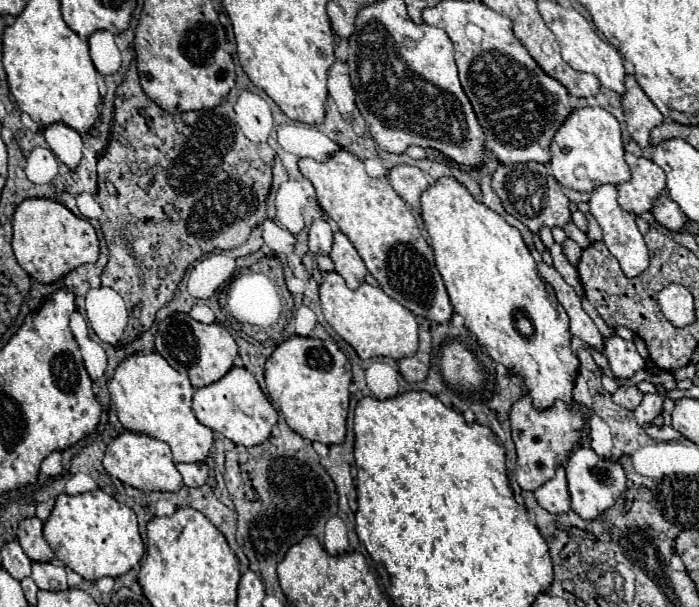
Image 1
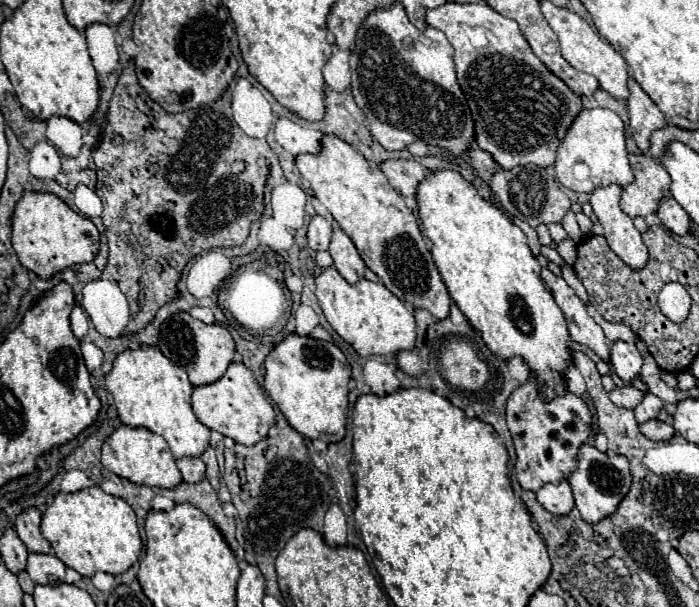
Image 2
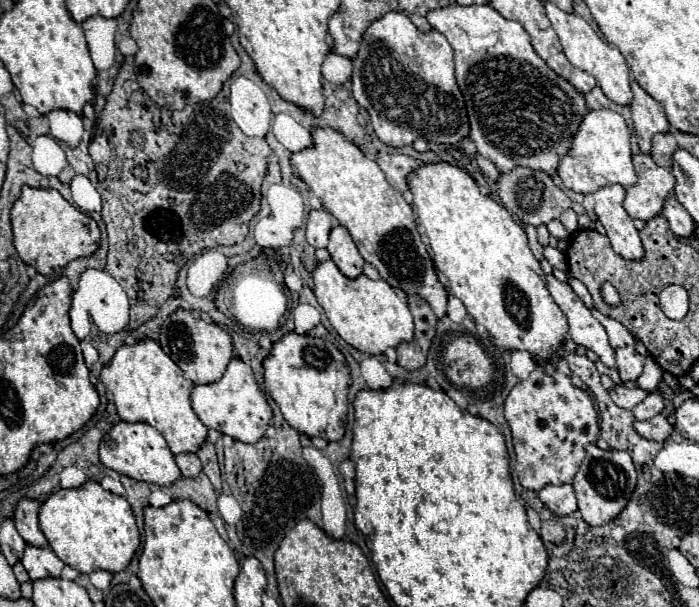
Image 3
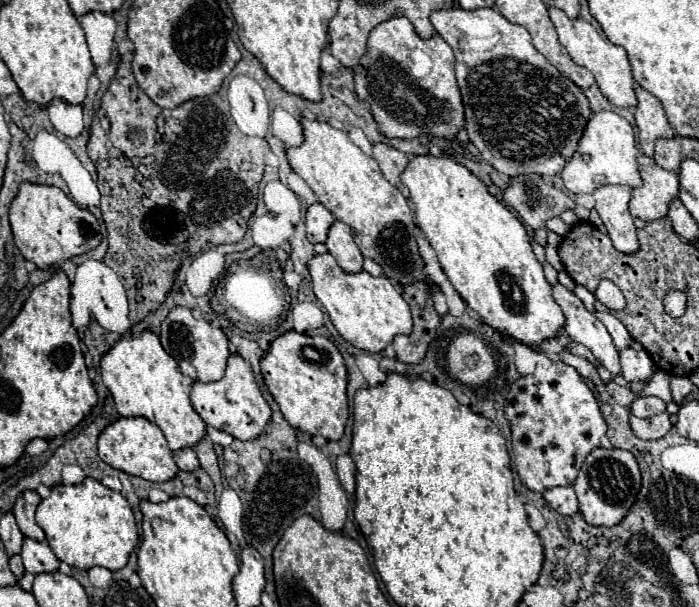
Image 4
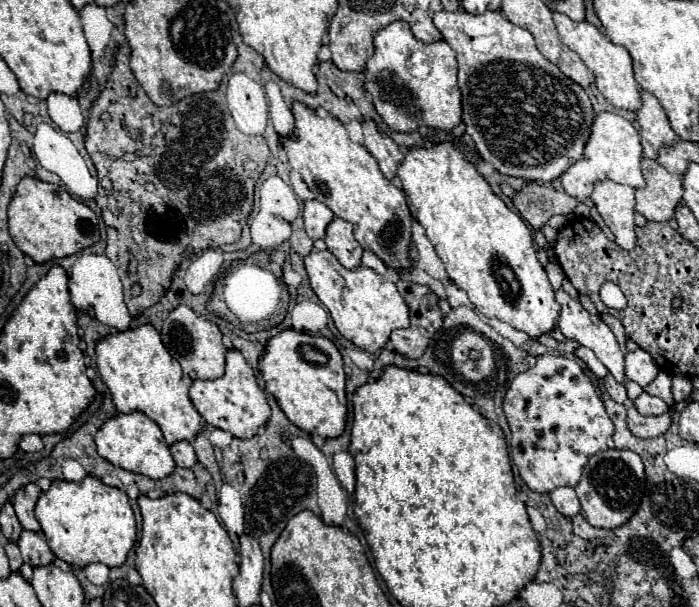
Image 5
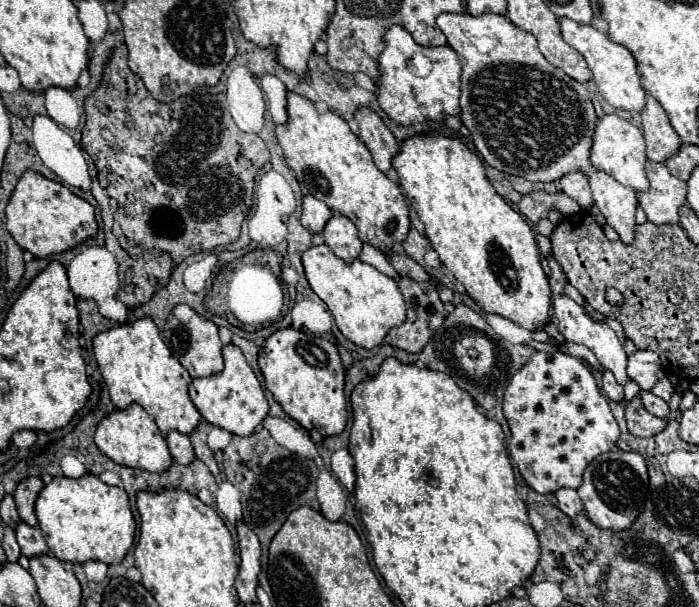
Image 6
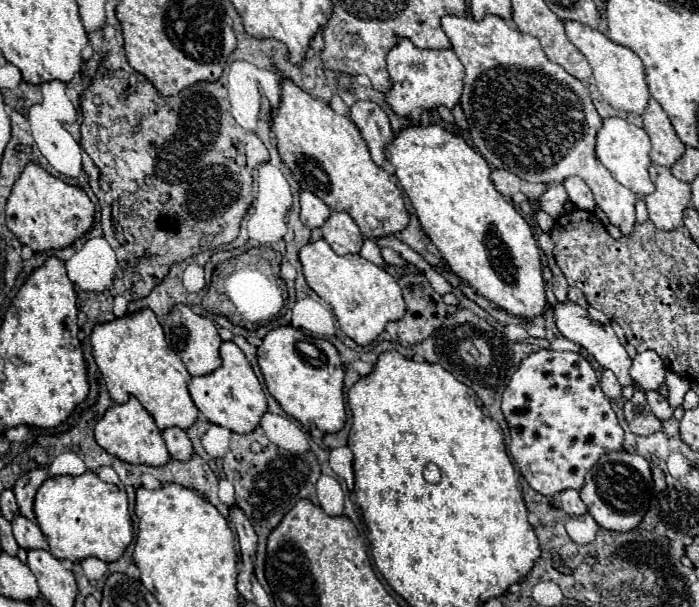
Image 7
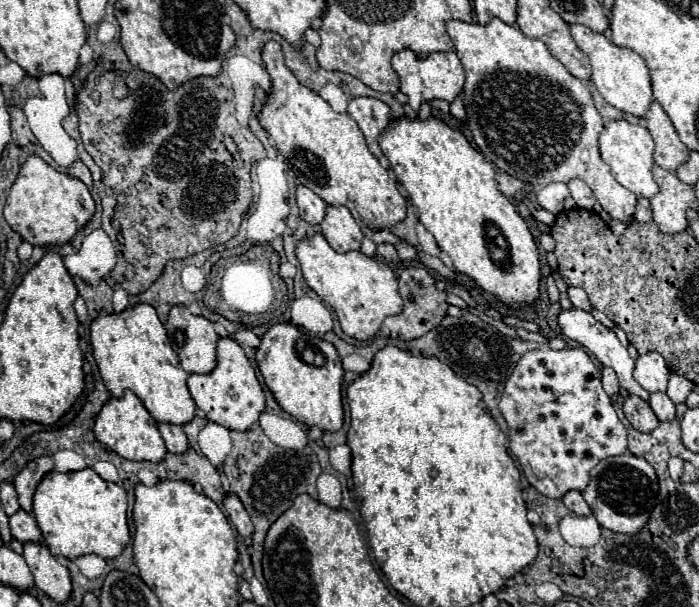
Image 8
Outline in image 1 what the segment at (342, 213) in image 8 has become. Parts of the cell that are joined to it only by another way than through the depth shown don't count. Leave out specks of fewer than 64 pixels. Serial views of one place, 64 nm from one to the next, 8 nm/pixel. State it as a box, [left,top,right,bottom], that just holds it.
[330,232,368,290]

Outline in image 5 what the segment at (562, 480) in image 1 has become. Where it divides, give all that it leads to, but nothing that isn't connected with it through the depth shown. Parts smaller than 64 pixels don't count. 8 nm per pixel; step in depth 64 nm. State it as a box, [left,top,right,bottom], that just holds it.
[550,486,580,516]

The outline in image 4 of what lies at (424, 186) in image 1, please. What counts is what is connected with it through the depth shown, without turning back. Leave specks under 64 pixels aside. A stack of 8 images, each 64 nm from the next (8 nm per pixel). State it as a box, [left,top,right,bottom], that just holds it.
[372,144,410,186]

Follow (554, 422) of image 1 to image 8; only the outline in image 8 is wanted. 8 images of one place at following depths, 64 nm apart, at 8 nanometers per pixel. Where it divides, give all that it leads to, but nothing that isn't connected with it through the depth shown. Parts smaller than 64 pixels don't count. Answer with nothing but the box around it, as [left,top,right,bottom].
[500,348,626,498]

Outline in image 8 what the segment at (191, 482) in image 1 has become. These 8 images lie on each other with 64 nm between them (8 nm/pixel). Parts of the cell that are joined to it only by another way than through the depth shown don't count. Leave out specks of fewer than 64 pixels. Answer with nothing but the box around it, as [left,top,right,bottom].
[158,424,188,454]

